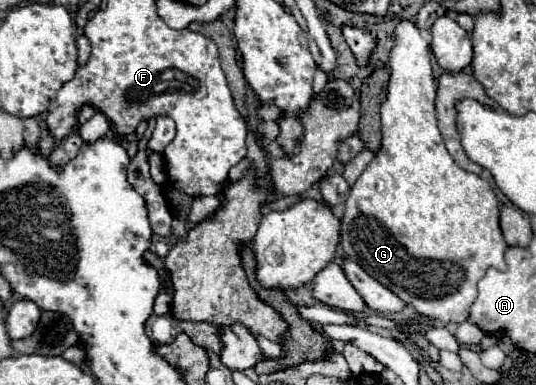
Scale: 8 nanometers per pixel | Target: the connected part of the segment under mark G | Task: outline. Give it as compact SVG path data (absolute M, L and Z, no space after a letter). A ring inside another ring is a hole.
M400 21L396 25L396 45L390 55L388 97L380 107L382 147L352 185L346 199L340 245L368 275L394 291L418 313L442 323L462 323L468 319L468 309L476 299L476 283L484 273L490 267L506 269L504 251L508 245L500 231L500 201L490 189L490 183L460 169L446 151L436 123L434 97L436 81L432 77L430 47L414 23Z

